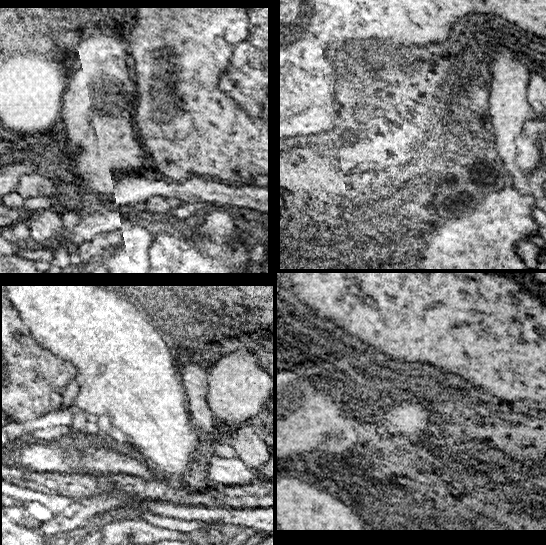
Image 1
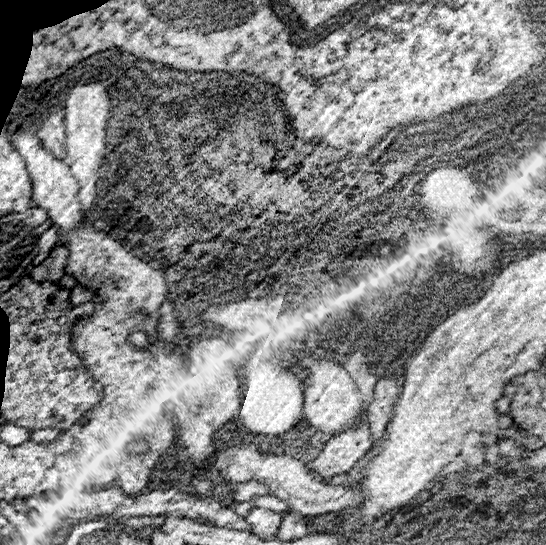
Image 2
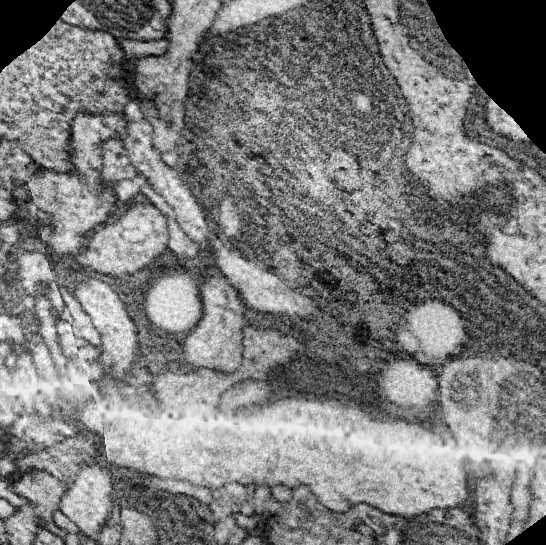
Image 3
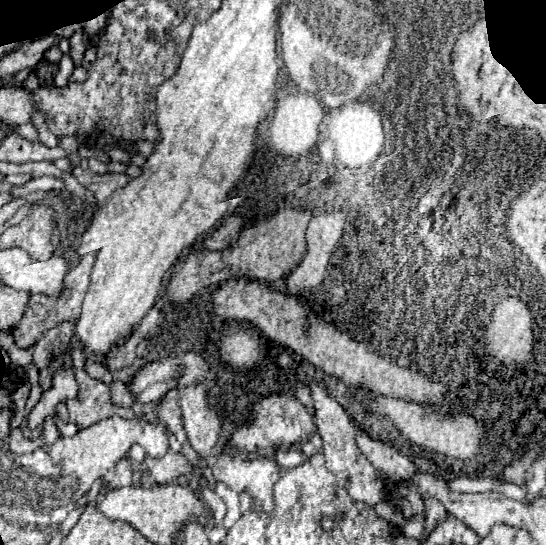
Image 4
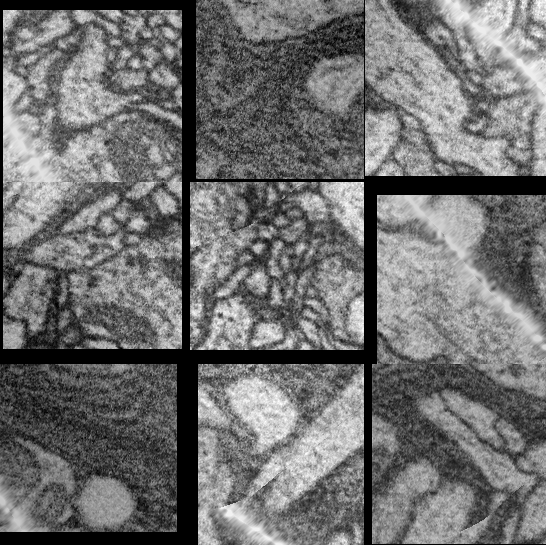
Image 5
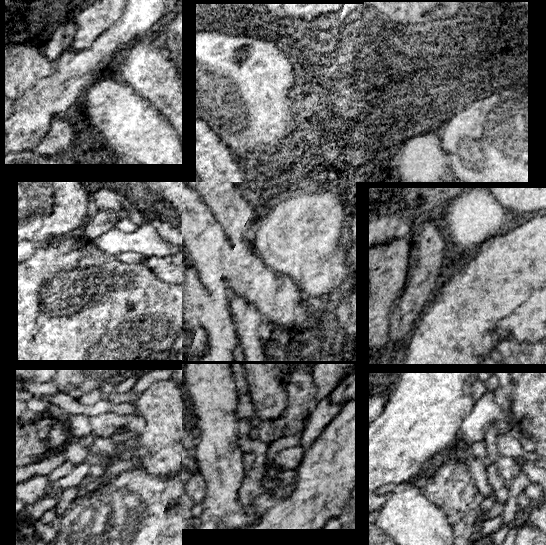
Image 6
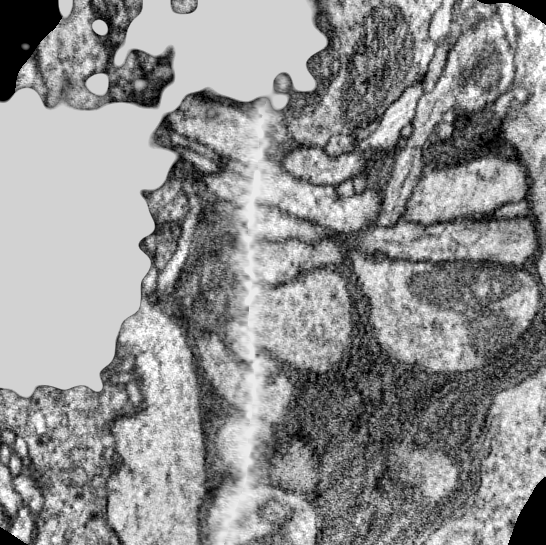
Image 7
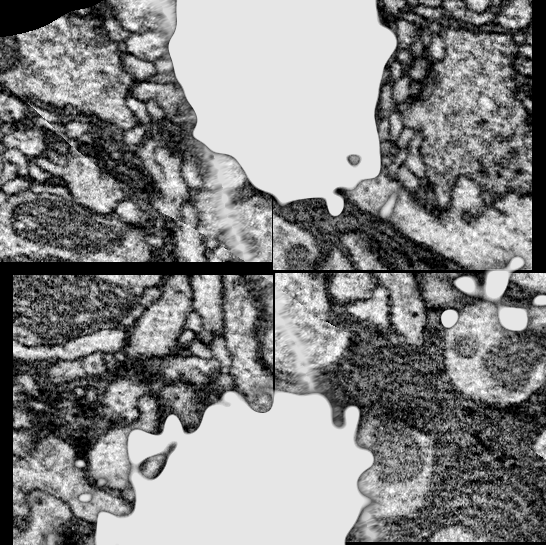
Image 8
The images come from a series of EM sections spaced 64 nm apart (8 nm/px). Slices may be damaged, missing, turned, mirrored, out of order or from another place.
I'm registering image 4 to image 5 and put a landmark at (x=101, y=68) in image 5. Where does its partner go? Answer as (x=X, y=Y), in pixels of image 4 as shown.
(x=201, y=522)

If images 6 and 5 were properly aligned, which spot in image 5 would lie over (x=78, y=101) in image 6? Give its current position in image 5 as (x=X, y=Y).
(x=494, y=492)

